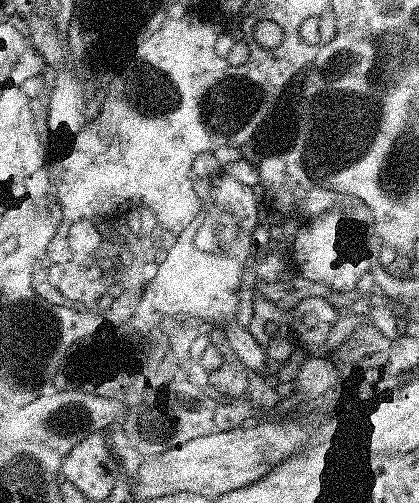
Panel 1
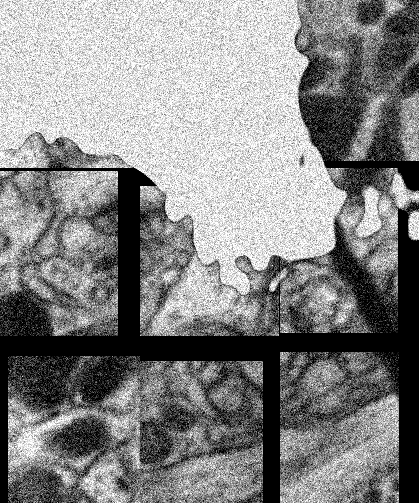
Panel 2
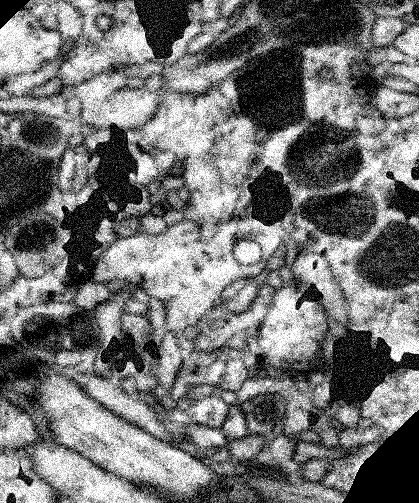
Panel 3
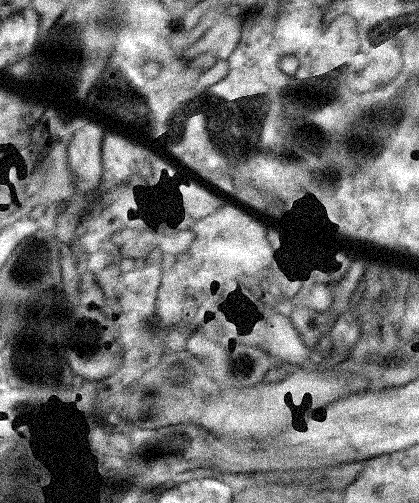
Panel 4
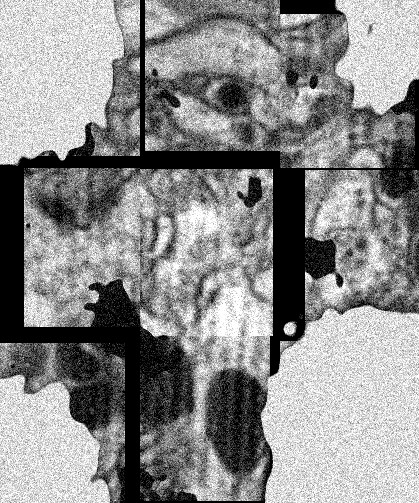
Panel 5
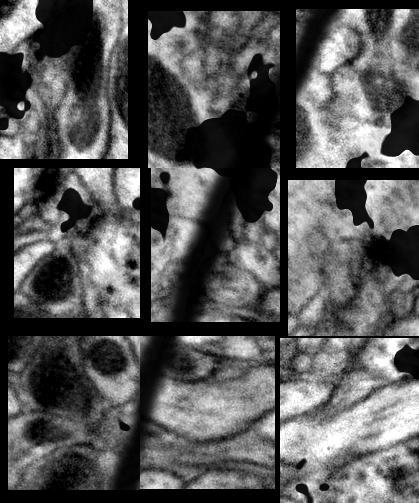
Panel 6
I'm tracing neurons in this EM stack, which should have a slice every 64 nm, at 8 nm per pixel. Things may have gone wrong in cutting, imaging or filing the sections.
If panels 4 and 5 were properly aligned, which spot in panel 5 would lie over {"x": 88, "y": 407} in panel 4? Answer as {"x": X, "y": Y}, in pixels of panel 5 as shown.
{"x": 374, "y": 121}

